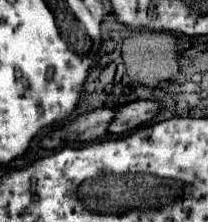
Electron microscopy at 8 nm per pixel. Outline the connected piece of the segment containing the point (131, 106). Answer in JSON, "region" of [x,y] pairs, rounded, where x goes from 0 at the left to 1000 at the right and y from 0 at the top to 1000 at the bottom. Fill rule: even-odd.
{"region":[[[630,455],[591,482],[563,482],[553,491],[553,527],[524,563],[524,599],[543,608],[582,608],[582,599],[611,599],[649,572],[668,572],[678,554],[716,545],[726,527],[745,527],[745,509],[764,500],[764,473],[736,464],[736,455]]]}

